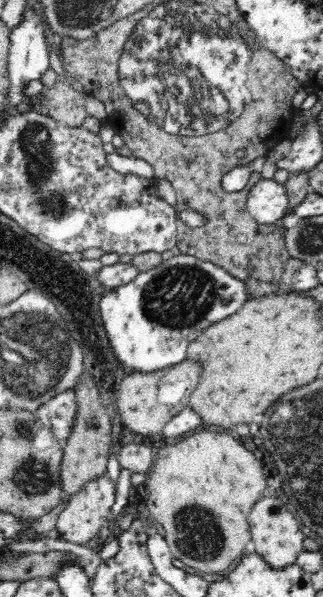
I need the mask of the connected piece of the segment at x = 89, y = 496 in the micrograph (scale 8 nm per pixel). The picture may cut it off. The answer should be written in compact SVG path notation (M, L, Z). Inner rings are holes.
M107 474L95 477L93 480L86 482L76 493L68 495L67 507L58 515L56 524L61 539L86 545L106 525L111 516L111 507L115 503L115 495L116 482Z

